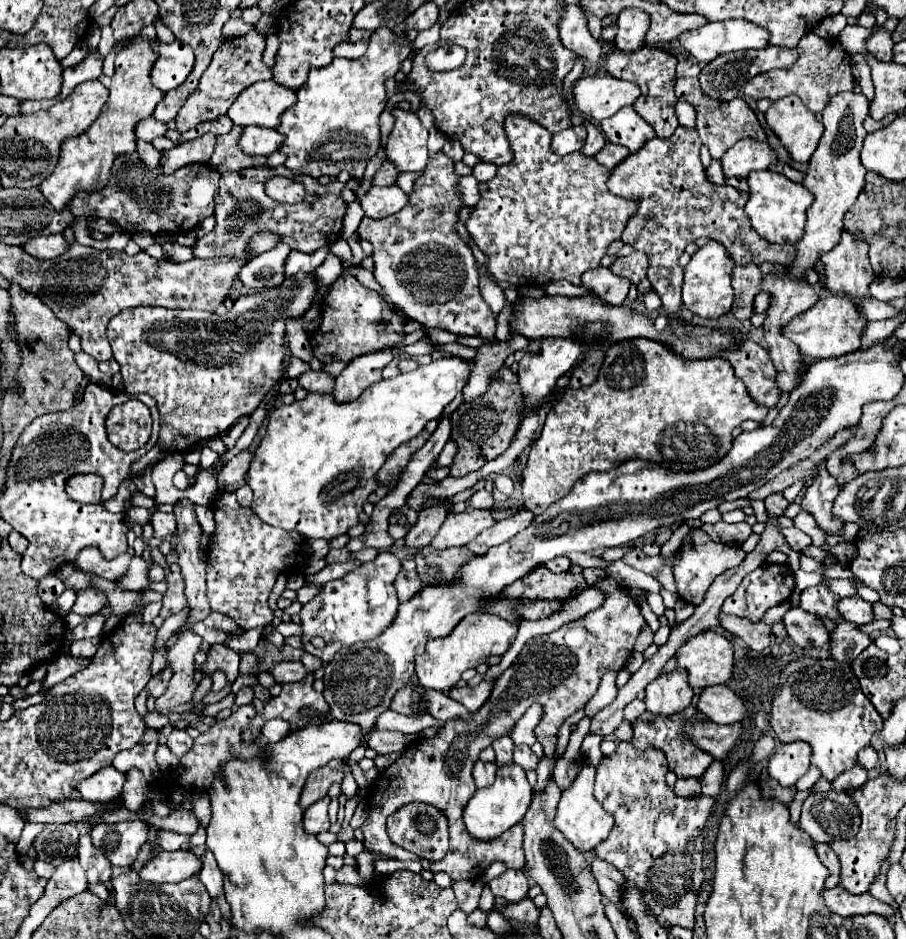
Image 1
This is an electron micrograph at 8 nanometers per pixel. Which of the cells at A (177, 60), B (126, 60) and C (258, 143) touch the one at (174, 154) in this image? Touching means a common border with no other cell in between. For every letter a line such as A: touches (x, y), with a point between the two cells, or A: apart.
A: apart
B: apart
C: apart

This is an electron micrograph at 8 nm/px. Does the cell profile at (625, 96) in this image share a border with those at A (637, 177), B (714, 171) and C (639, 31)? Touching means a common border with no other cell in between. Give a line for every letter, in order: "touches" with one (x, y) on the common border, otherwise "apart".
A: apart
B: apart
C: apart

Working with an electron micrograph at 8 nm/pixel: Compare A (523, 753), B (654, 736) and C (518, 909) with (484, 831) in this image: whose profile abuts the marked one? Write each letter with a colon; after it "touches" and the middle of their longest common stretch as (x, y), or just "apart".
A: touches (519, 765)
B: apart
C: apart

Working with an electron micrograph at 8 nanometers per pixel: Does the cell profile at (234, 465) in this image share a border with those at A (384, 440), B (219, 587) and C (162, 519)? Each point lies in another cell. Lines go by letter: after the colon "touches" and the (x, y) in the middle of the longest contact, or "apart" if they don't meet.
A: touches (248, 469)
B: touches (227, 490)
C: apart

